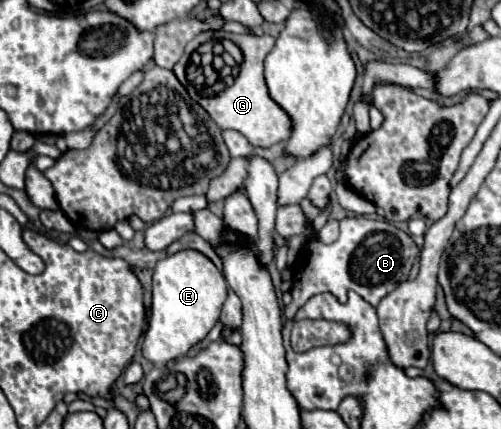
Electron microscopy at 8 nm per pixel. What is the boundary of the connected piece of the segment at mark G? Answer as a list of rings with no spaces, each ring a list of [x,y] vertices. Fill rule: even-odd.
[[[226,33],[228,39],[232,39],[244,53],[244,63],[240,65],[240,75],[234,79],[234,85],[226,87],[220,93],[214,95],[206,95],[204,83],[202,83],[202,75],[198,73],[196,77],[192,73],[188,73],[188,65],[190,65],[190,55],[198,49],[198,37],[186,47],[184,55],[180,57],[180,61],[174,65],[174,73],[180,79],[180,83],[188,89],[190,97],[200,103],[210,117],[218,123],[220,129],[236,129],[240,131],[254,147],[270,147],[274,143],[278,143],[280,139],[288,139],[290,131],[292,131],[292,119],[290,115],[270,97],[268,87],[264,78],[264,60],[266,53],[272,49],[274,45],[274,37],[270,35],[254,35],[254,33],[246,33],[246,35],[234,35],[234,33]]]

